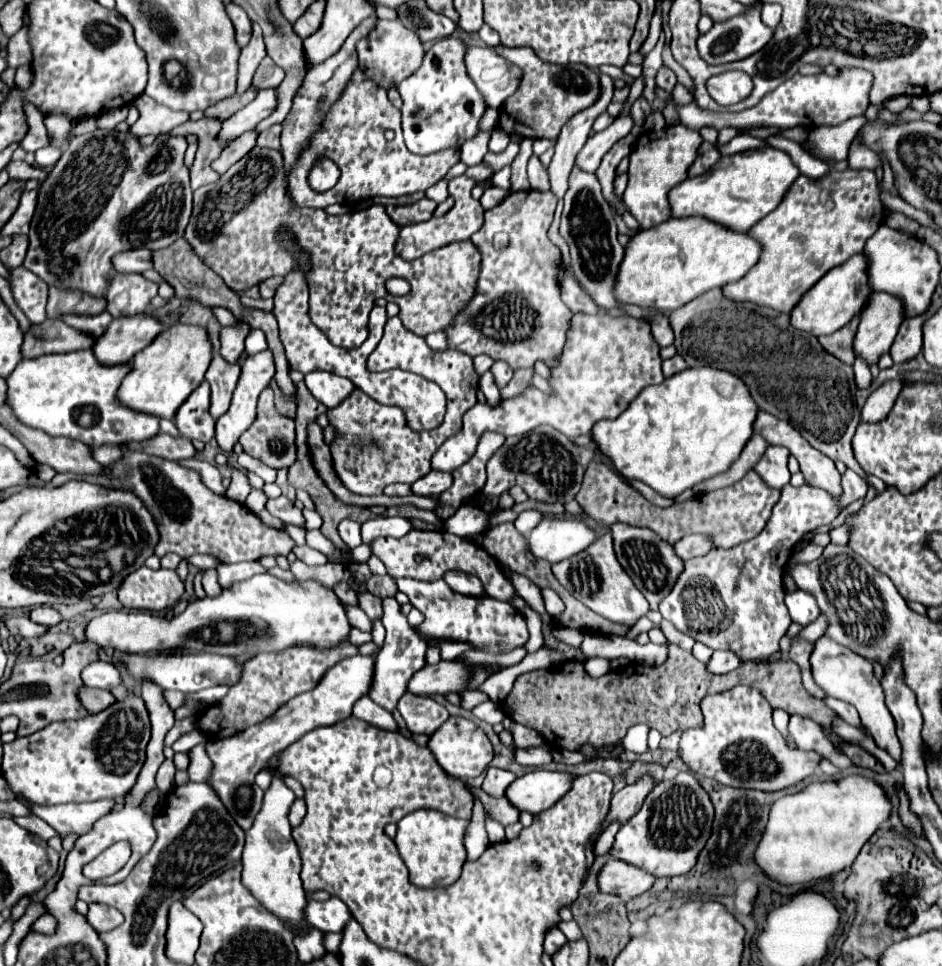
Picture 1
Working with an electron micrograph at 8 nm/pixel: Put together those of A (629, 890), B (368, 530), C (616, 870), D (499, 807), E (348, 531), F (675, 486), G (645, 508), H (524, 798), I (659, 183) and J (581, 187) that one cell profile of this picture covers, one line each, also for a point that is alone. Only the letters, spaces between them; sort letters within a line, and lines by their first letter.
A C
B
D
E
F
G
H
I
J

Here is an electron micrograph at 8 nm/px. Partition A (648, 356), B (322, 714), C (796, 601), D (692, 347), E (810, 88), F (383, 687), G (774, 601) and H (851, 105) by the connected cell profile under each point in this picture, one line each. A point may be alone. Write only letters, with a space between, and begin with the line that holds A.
A
B
C
D
E H
F
G

